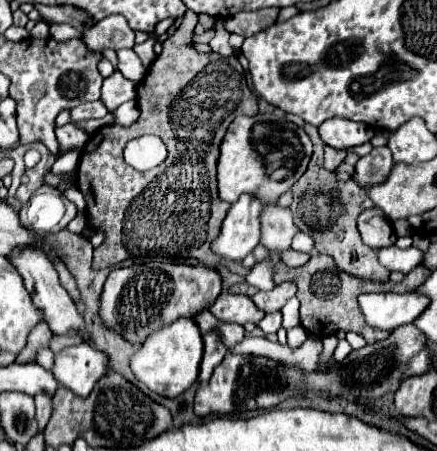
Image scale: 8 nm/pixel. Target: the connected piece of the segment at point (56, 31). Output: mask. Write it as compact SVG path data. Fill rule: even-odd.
M51 24L51 38L57 42L67 42L73 38L81 38L83 34L71 24Z

